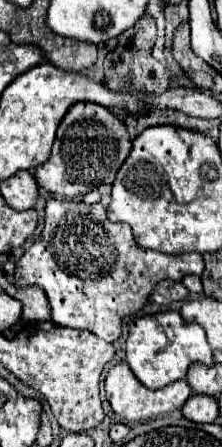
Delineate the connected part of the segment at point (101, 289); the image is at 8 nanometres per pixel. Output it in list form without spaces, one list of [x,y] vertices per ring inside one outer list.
[[[50,199],[46,203],[46,221],[42,235],[34,241],[26,253],[16,259],[16,285],[38,285],[44,289],[52,321],[60,327],[90,331],[96,337],[116,343],[122,333],[122,319],[134,315],[146,305],[148,293],[152,293],[154,285],[164,279],[180,281],[184,275],[202,275],[204,259],[198,253],[182,255],[164,255],[152,253],[148,249],[140,249],[134,243],[132,231],[124,223],[112,223],[106,217],[106,207],[102,203],[94,203],[90,207],[80,207],[80,213],[68,213],[68,209],[60,209],[58,199]]]

